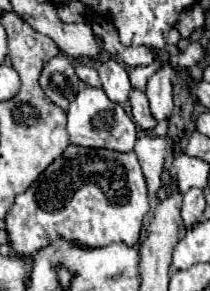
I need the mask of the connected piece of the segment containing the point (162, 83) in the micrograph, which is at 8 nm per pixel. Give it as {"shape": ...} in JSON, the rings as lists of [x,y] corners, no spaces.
{"shape":[[[164,67],[156,71],[146,85],[146,97],[150,103],[152,117],[156,121],[170,119],[174,115],[174,101],[172,101],[172,67]]]}

